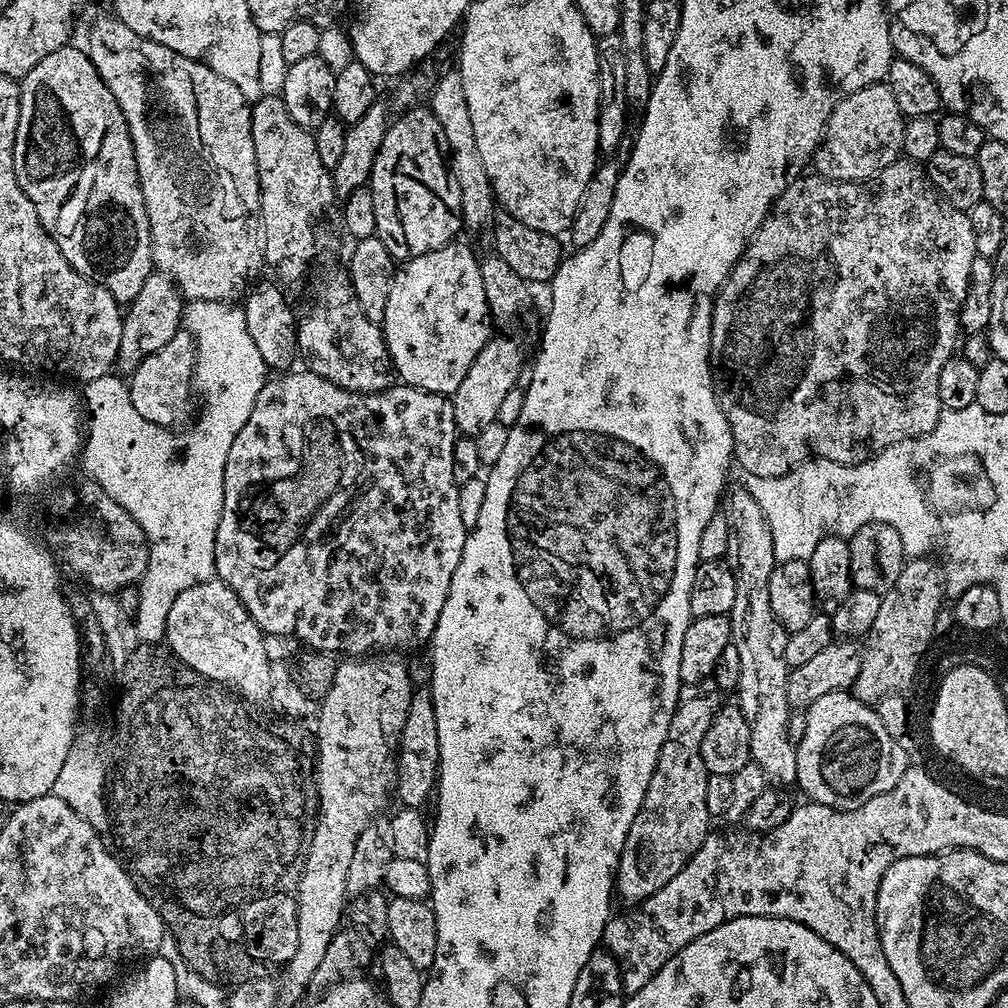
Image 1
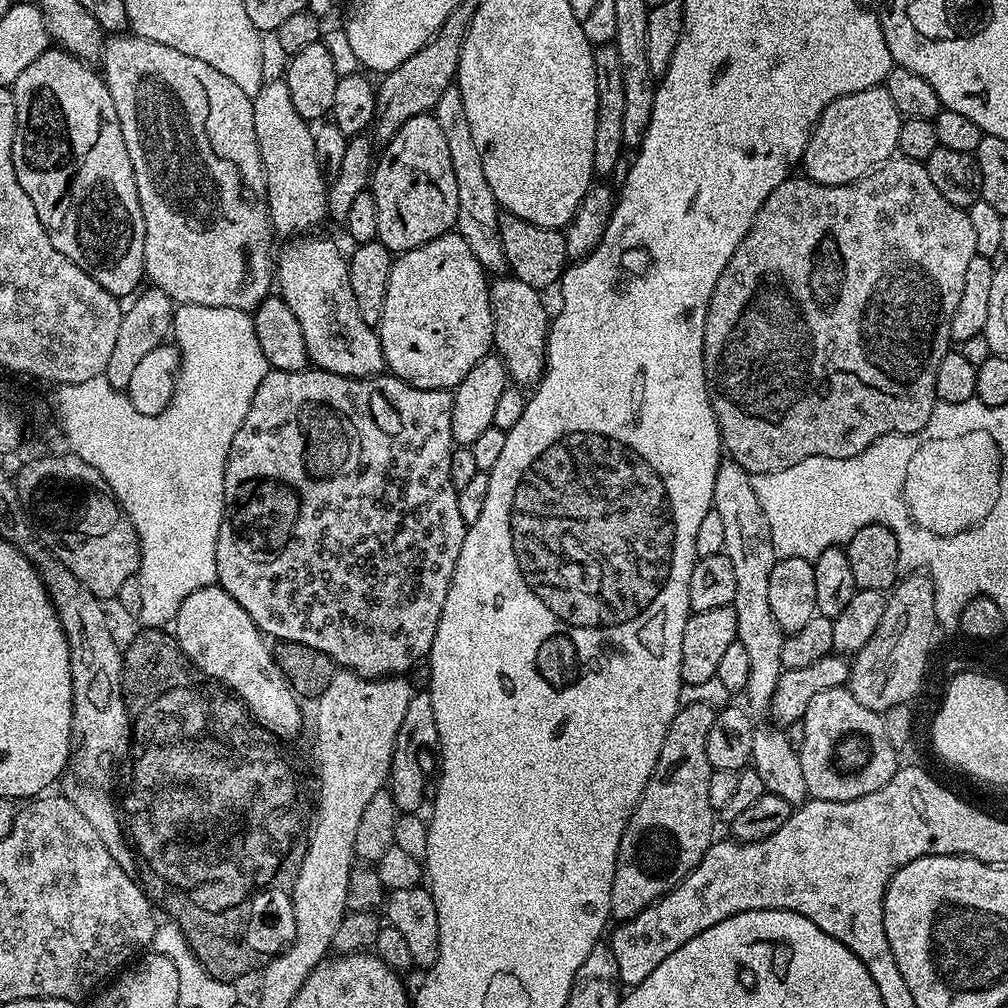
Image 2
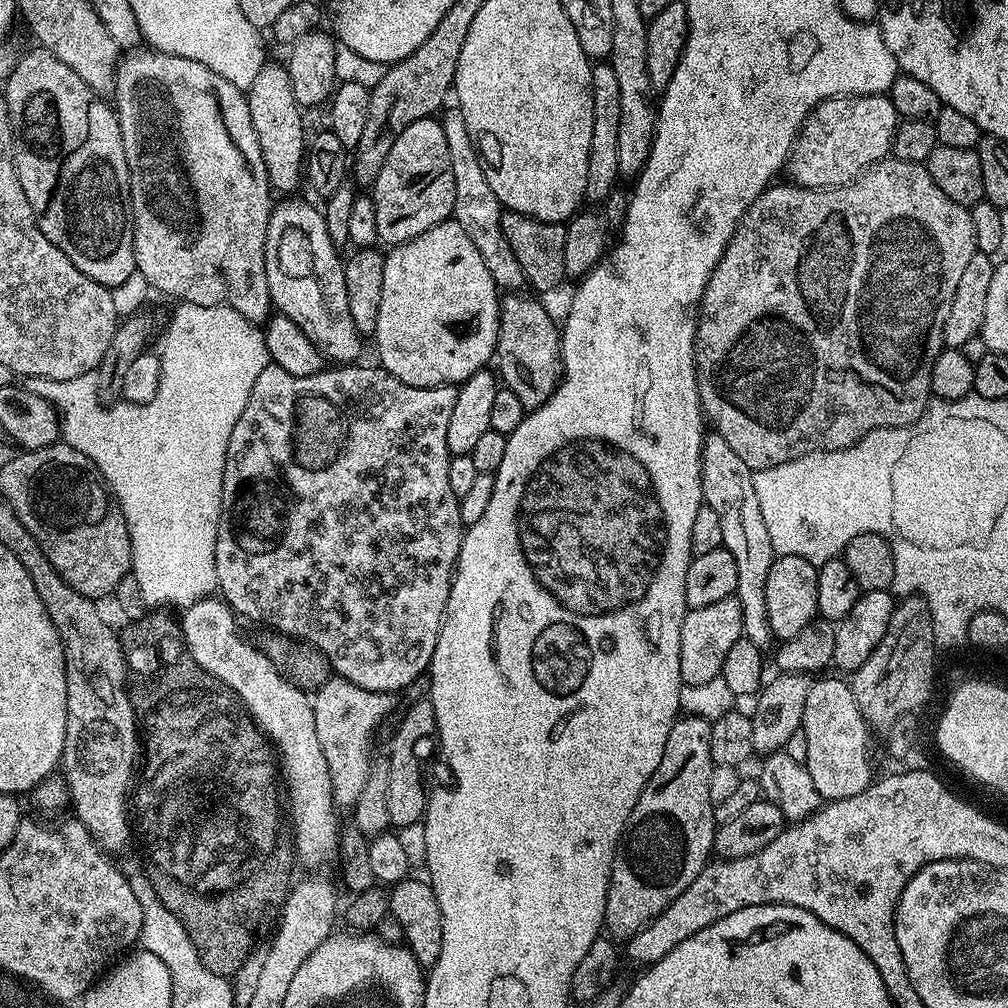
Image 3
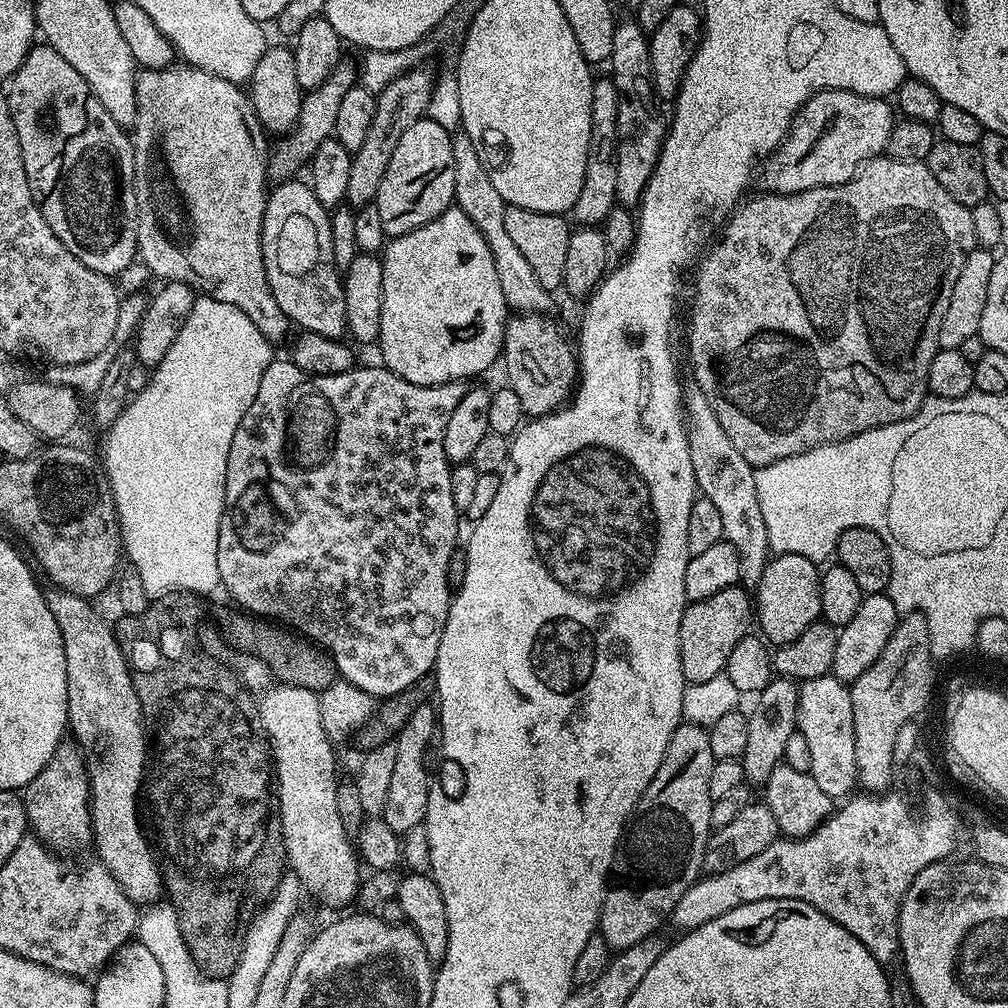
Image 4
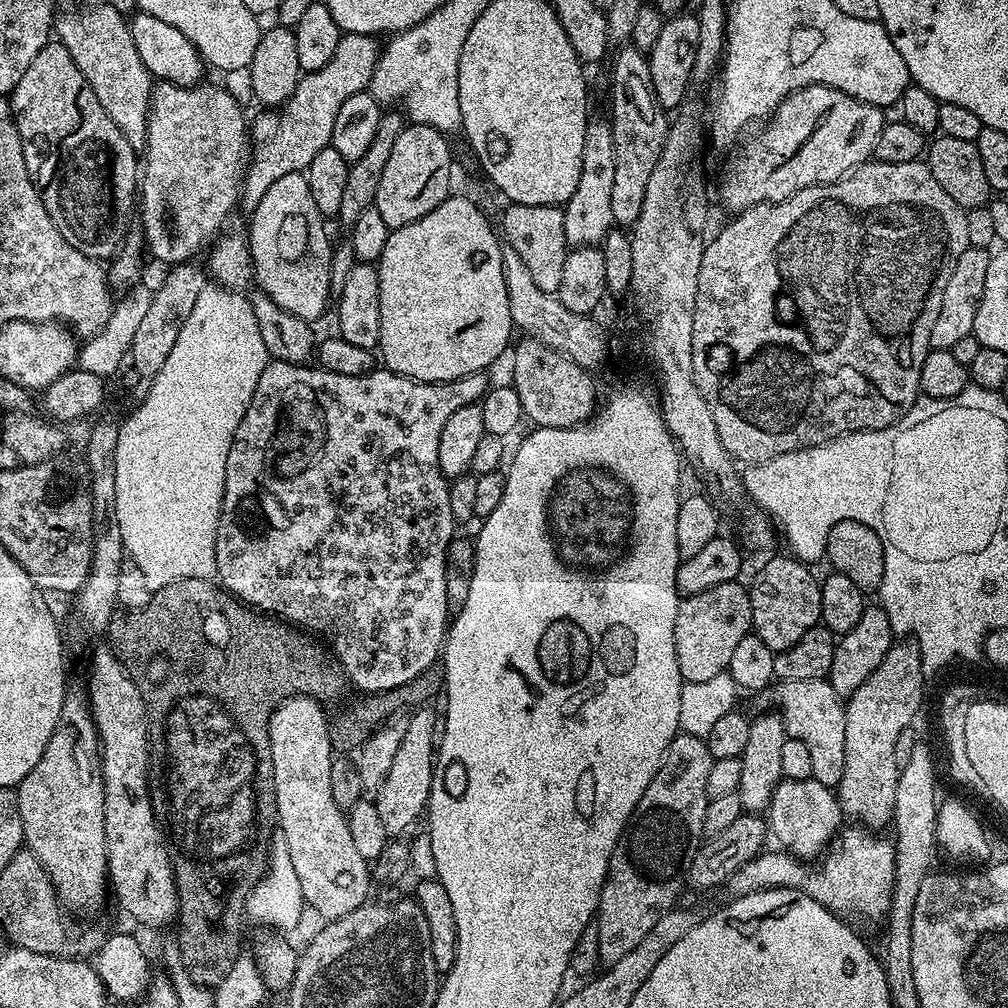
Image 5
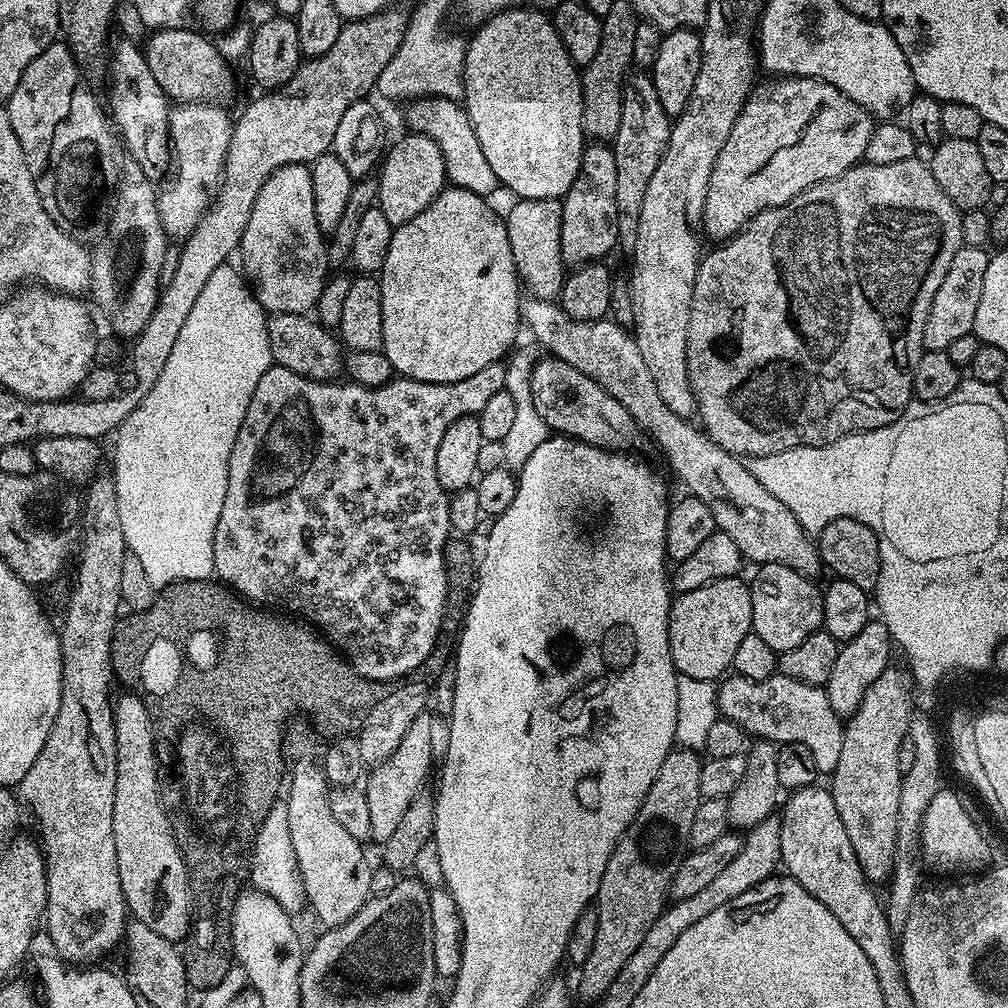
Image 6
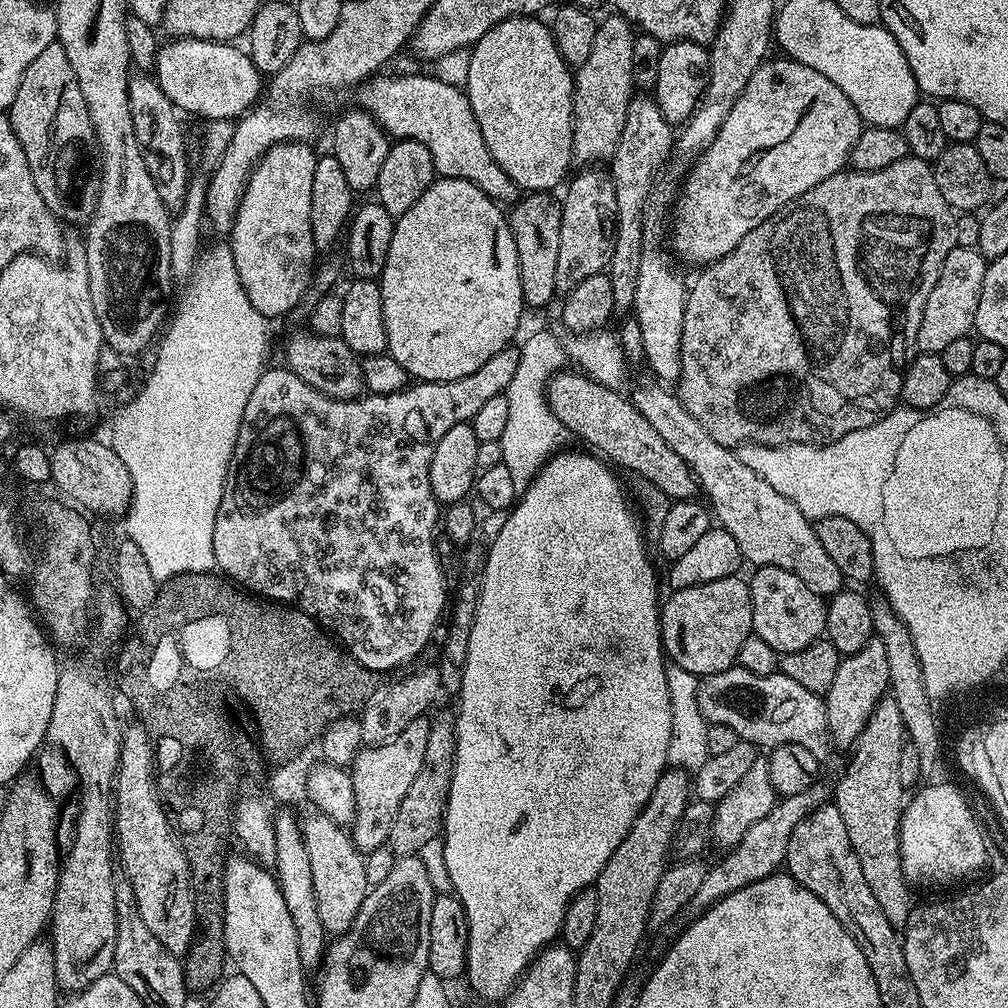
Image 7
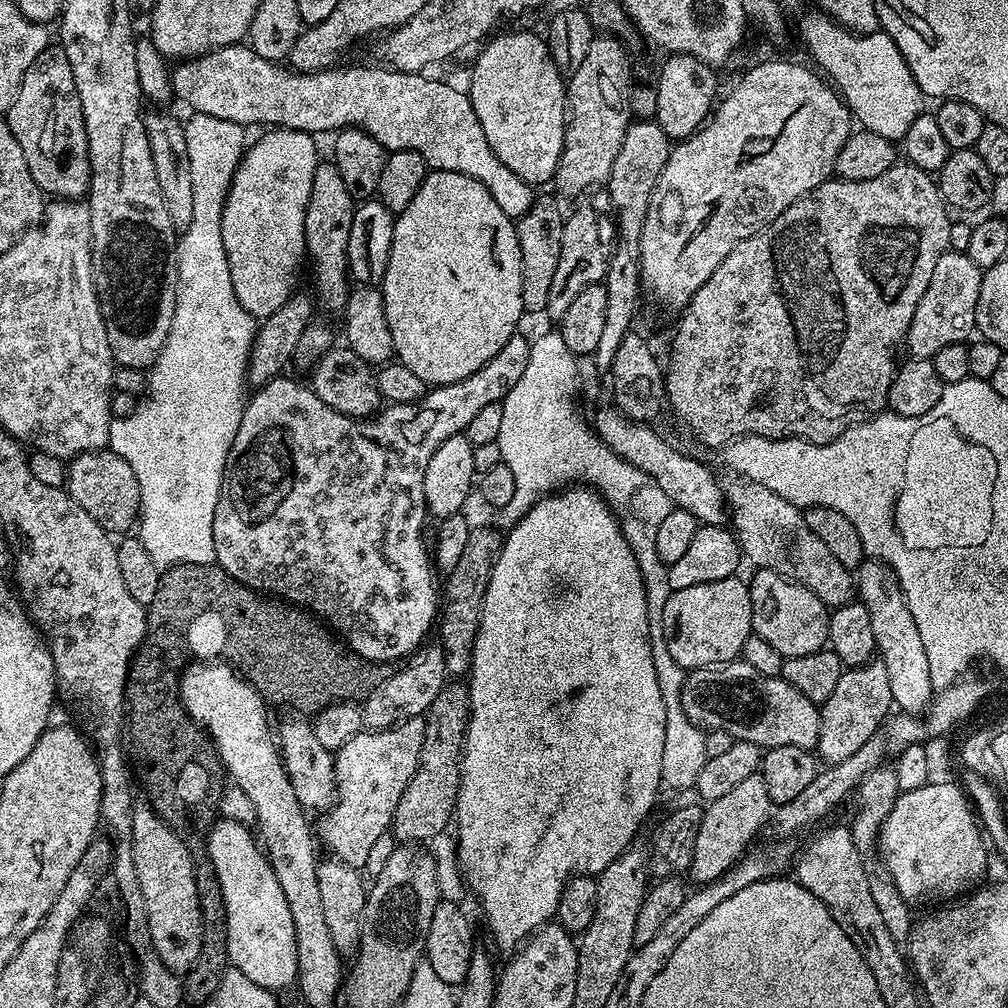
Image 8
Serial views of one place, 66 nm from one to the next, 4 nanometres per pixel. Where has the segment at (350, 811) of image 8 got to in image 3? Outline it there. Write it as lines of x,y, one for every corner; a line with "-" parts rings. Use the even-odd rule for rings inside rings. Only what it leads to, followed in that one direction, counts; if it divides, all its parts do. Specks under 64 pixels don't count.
431,699
412,700
408,713
400,720
396,733
392,736
392,753
386,757
388,765
388,785
390,818
397,829
423,821
428,806
429,793
424,792
424,776
420,773
420,760
416,757
416,747
427,736
436,736
436,719

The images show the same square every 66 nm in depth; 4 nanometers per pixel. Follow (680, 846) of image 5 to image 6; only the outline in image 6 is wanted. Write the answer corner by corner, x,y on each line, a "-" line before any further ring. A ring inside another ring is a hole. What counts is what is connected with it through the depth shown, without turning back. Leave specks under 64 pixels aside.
677,747
662,762
662,770
658,770
658,778
654,778
654,786
646,794
640,812
634,822
622,834
622,838
614,846
610,854
610,862
606,862
606,874
602,874
602,882
598,886
598,894
594,907
598,914
598,934
594,941
594,950
590,950
590,958
579,965
580,996
589,1002
603,998
606,990
610,990
610,982
618,978
618,970
626,966
630,954
638,950
642,938
646,938
646,930
654,926
654,922
666,909
672,890
672,879
678,874
678,866
686,849
689,847
690,830
694,826
694,814
698,814
701,802
700,766
701,757
695,751

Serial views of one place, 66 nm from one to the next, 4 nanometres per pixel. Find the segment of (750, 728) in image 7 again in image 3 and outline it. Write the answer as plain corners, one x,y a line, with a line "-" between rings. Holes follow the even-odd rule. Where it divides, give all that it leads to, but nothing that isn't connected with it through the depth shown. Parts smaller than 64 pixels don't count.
816,678
812,680
810,690
806,694
806,704
804,706
804,723
802,725
804,733
806,734
806,746
808,747
808,758
806,761
806,767
810,778
814,778
814,786
818,790
818,794
825,801
831,802
834,800
841,800
842,798
854,798
854,794
862,794
862,790
866,790
872,785
874,779
874,773
872,773
872,764
868,761
868,732
870,733
870,726
864,720
863,714
858,710
856,705
856,699
852,693
851,687
847,683
844,684
840,680
820,680
824,678

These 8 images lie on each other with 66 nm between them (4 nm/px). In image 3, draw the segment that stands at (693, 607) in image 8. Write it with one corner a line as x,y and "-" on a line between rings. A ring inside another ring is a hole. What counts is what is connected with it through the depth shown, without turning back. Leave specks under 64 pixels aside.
736,595
722,598
710,606
689,608
684,613
680,631
681,685
702,686
702,682
710,682
715,676
719,676
730,646
734,646
734,642
741,640
743,635
742,606

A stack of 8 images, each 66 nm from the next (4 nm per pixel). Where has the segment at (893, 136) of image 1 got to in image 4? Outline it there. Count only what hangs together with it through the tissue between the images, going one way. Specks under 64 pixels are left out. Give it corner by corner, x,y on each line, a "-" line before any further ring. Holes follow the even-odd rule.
841,88
815,93
796,111
784,141
767,157
765,189
775,194
844,184
866,161
885,155
893,123
894,108
887,99
859,96

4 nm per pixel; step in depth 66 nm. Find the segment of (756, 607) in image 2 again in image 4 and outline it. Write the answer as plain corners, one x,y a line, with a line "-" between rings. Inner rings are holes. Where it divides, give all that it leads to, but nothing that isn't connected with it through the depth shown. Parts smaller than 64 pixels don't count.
695,386
685,387
682,392
682,405
688,430
690,462
694,462
694,478
700,496
710,498
722,518
724,539
738,550
740,563
740,584
745,589
755,589
762,578
762,570
770,559
766,522
762,522
762,510
758,506
758,490
754,486
756,473
754,466
738,454
734,442
722,430
718,414
710,406
706,394

